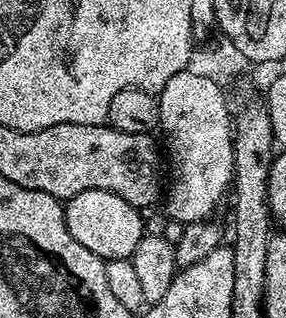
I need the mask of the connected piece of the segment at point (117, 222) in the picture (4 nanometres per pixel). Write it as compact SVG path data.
M88 189L65 200L64 206L68 233L72 233L72 237L84 245L84 249L92 249L92 253L102 260L129 259L136 245L140 245L143 237L142 211L128 205L124 197L104 189Z

